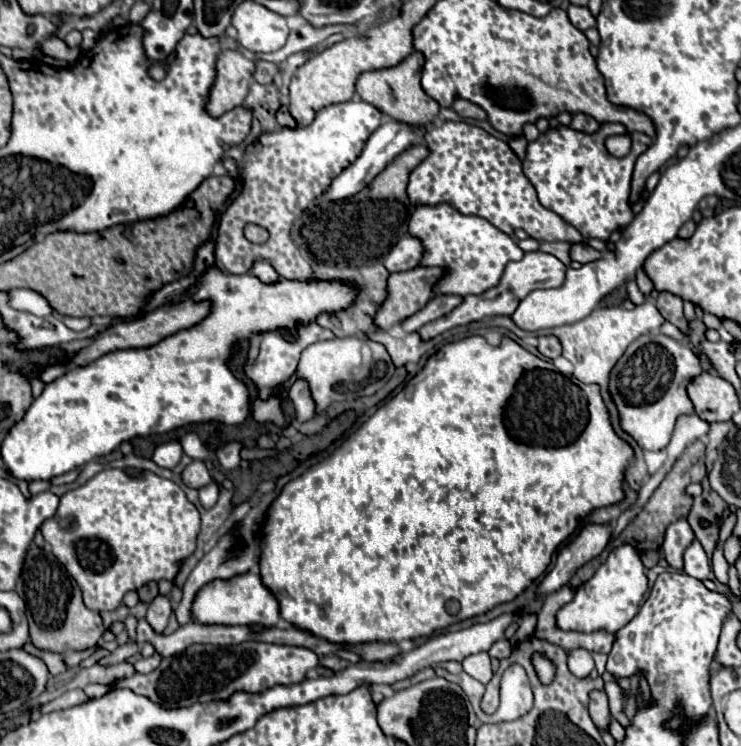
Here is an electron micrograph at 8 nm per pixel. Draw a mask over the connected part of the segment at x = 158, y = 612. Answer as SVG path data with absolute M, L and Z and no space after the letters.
M158 594L158 596L150 602L150 606L148 606L146 620L148 620L148 624L154 628L156 634L162 634L164 628L166 628L166 624L168 624L170 614L172 614L172 602L170 602L170 598Z

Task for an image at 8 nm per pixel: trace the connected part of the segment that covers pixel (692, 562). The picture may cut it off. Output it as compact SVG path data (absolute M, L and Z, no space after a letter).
M694 540L686 552L684 552L684 568L682 568L688 576L694 576L698 580L706 580L710 574L710 562L708 556L702 548L702 544L698 540Z

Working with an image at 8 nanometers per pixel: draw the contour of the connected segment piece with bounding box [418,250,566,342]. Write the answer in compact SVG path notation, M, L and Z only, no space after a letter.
M542 250L526 252L522 260L510 262L510 264L506 266L504 276L502 276L498 288L494 286L494 288L490 288L490 290L486 290L486 292L482 292L482 294L466 296L464 302L462 302L458 308L454 308L450 314L442 316L442 318L438 318L438 320L434 320L434 322L424 324L424 328L420 328L418 334L420 334L420 338L422 338L424 342L428 342L428 340L436 338L438 334L442 334L442 332L446 332L446 330L452 330L452 328L456 328L456 326L464 326L464 324L470 324L470 322L478 322L478 320L482 320L482 318L498 316L498 314L510 316L510 314L516 310L518 302L520 302L522 298L526 298L532 290L536 290L536 288L558 288L558 286L562 286L564 278L566 278L566 266L564 266L556 256L546 254L546 252L542 252Z

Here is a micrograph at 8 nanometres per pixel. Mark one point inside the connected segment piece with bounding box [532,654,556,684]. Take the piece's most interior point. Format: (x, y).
(545, 668)

